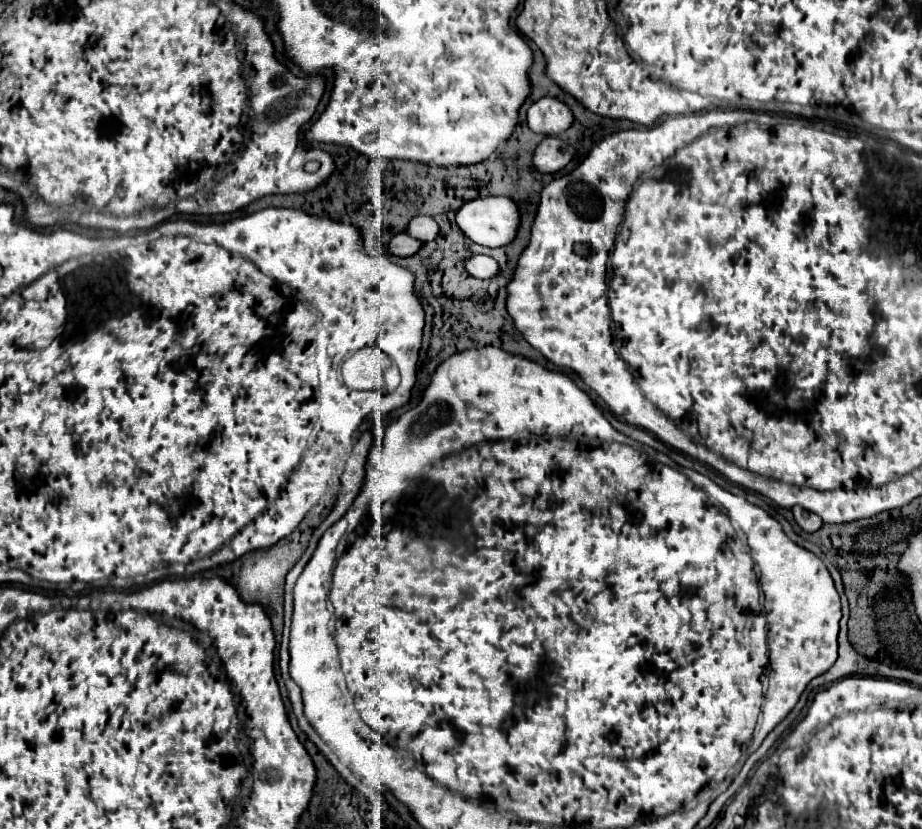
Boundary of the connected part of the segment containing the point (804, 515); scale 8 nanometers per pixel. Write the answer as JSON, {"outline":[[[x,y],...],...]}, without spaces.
{"outline":[[[798,505],[792,507],[792,513],[794,513],[794,521],[796,521],[806,533],[814,533],[814,531],[818,531],[818,529],[822,527],[822,521],[820,521],[818,515],[814,515],[814,513],[798,507]]]}

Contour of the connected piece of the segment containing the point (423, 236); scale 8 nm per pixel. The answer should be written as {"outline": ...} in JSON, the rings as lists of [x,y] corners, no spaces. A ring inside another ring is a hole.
{"outline":[[[416,215],[410,219],[408,227],[406,227],[406,235],[426,243],[426,241],[432,241],[432,237],[436,237],[438,233],[438,225],[432,217],[424,217],[424,215]]]}

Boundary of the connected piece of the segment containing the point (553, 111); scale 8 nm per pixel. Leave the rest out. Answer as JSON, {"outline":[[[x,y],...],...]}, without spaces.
{"outline":[[[544,97],[530,105],[528,127],[540,135],[558,135],[572,125],[570,109],[558,99]]]}

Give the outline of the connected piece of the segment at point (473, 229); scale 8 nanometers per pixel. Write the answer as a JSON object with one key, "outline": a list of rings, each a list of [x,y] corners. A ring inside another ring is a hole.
{"outline":[[[476,197],[456,211],[456,223],[462,233],[478,245],[508,245],[518,229],[520,215],[516,203],[508,197]]]}

